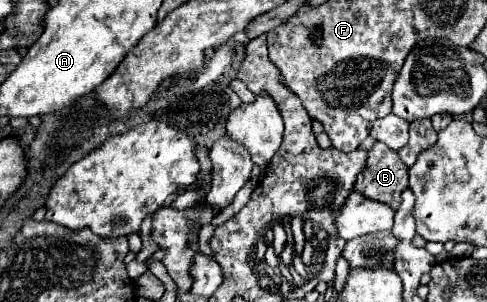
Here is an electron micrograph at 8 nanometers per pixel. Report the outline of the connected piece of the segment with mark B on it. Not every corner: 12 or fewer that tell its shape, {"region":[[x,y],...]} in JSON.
{"region":[[380,145],[354,189],[396,211],[408,187],[408,167]]}

